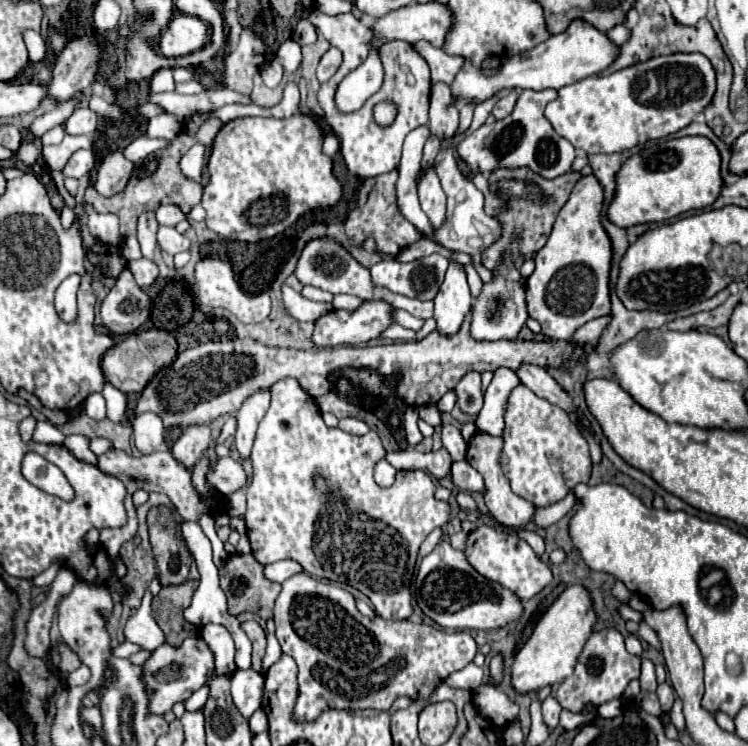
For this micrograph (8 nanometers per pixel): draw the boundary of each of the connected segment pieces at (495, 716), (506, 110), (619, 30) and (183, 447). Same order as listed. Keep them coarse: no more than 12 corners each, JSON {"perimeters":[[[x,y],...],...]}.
{"perimeters":[[[478,686],[472,702],[496,728],[518,716],[518,706],[496,686]],[[512,90],[502,96],[492,114],[494,118],[506,118],[518,100],[518,94]],[[622,24],[608,30],[610,38],[616,46],[630,38],[630,30]],[[186,426],[170,448],[192,470],[210,446],[208,426]]]}

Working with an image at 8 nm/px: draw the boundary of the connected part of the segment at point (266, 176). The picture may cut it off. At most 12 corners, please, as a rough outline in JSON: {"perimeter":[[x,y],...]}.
{"perimeter":[[310,114],[220,128],[200,204],[260,242],[342,196]]}

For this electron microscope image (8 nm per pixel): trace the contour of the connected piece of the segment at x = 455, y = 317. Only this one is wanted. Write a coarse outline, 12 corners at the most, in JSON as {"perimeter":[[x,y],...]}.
{"perimeter":[[450,262],[434,300],[436,330],[452,336],[472,308],[460,264]]}

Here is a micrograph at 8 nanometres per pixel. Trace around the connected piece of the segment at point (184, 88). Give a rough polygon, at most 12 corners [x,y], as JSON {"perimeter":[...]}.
{"perimeter":[[198,80],[178,82],[178,94],[198,94],[204,86]]}

